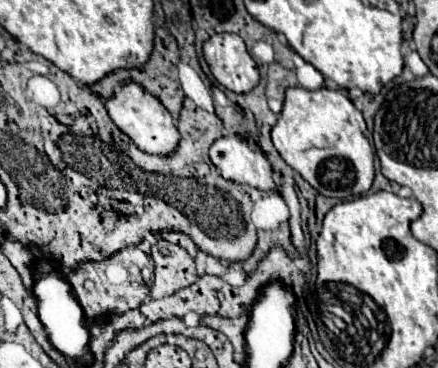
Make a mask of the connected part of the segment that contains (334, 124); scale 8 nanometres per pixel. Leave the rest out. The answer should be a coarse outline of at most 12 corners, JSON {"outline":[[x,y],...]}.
{"outline":[[286,90],[282,160],[322,196],[370,190],[364,116],[338,90]]}

